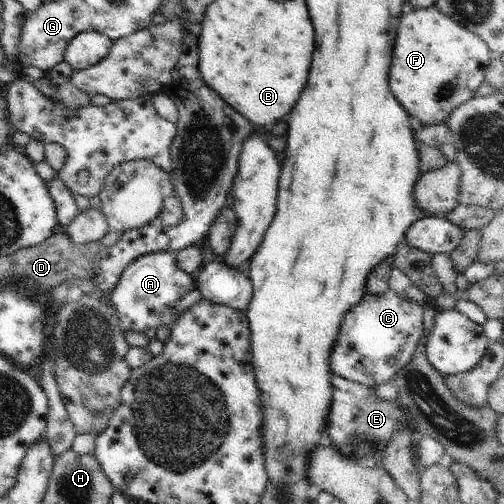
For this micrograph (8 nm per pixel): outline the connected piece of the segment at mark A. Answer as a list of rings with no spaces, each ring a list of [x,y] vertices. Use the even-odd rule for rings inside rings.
[[[156,251],[140,255],[126,266],[116,286],[106,296],[119,316],[121,327],[144,332],[146,328],[175,323],[174,303],[194,289],[192,276],[176,265],[178,252]]]

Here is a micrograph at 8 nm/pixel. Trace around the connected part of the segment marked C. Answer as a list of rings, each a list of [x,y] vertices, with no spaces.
[[[389,288],[381,295],[368,294],[344,318],[344,324],[342,324],[340,336],[338,336],[338,344],[334,346],[332,358],[330,358],[332,372],[340,374],[345,379],[373,388],[392,380],[414,358],[420,337],[424,334],[422,323],[424,308],[414,304],[417,300],[414,290],[409,291],[408,294],[399,295]]]

